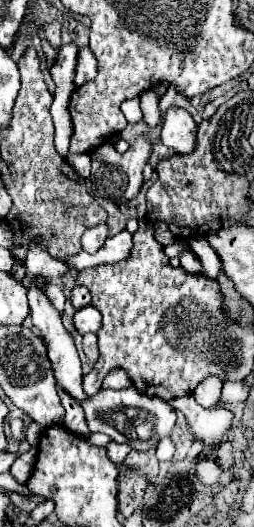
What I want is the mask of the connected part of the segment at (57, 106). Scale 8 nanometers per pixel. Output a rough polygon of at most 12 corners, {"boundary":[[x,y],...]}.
{"boundary":[[62,44],[50,68],[56,82],[54,148],[70,154],[69,104],[75,86],[76,44]]}

